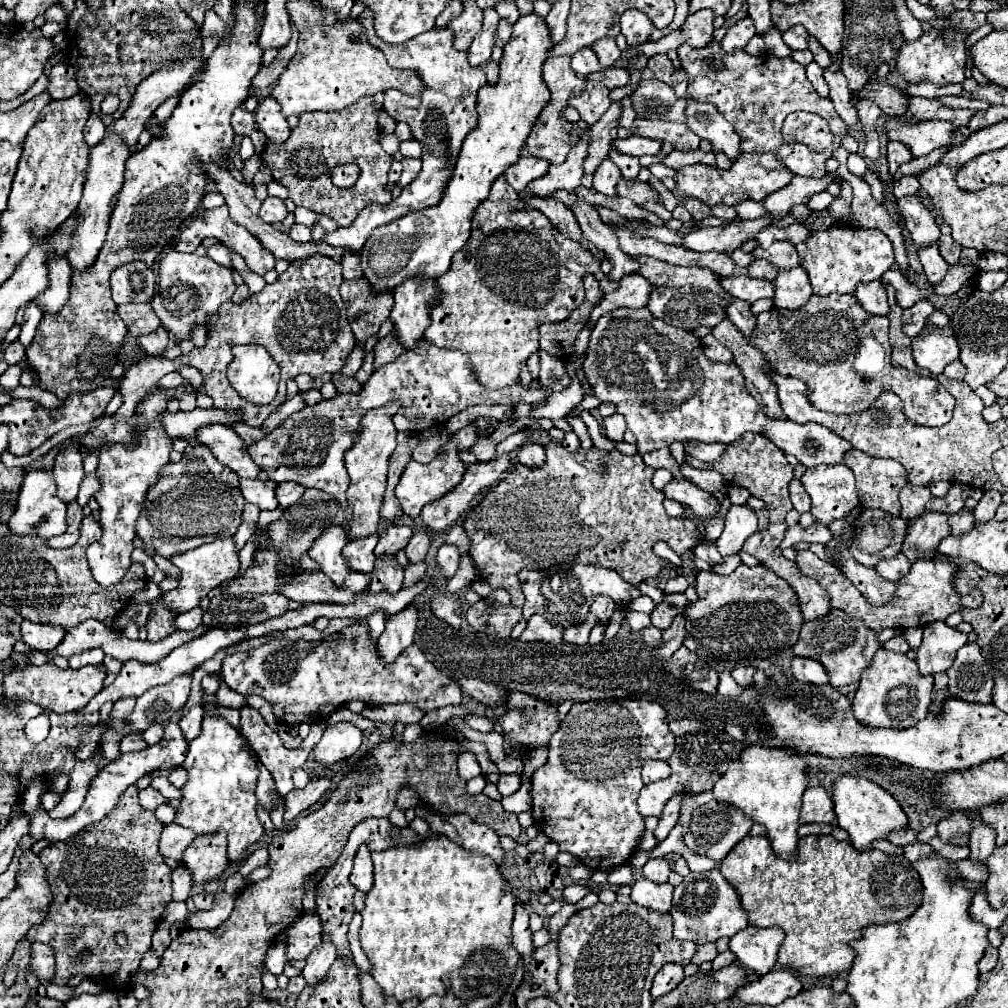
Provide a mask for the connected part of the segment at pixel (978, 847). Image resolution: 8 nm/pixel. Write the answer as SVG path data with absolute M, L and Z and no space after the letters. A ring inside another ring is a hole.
M971 811L969 817L973 819L973 833L969 839L969 849L971 849L969 859L977 863L985 863L985 859L995 851L995 833L991 827L985 827L979 821L977 811Z

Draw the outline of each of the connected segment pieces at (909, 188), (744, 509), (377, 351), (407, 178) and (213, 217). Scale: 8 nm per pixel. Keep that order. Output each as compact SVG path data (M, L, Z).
M901 177L897 183L895 183L895 189L893 189L893 195L897 199L901 197L907 197L907 195L915 195L919 191L919 181L917 177Z
M731 505L725 515L725 529L715 541L719 553L731 555L737 553L743 543L757 531L757 515L749 505Z
M387 335L387 337L381 337L373 349L373 369L377 367L383 367L385 363L393 363L401 353L405 351L403 345L399 345L399 341L395 339L395 335Z
M403 159L403 173L397 181L397 187L403 189L407 183L411 183L421 171L421 159Z
M223 205L223 207L217 207L217 209L211 209L211 211L201 209L201 211L193 217L193 221L191 221L187 227L183 227L183 231L181 231L179 239L177 239L175 251L193 253L193 251L197 249L197 245L199 245L199 239L205 239L205 237L215 237L215 239L219 239L223 245L227 245L229 249L233 249L233 251L237 251L239 255L243 255L247 267L249 267L253 273L257 273L257 275L265 275L269 269L275 267L275 257L273 257L273 253L267 251L267 249L263 249L261 243L259 243L249 231L245 231L241 225L235 225L235 223L231 221L231 217L229 217L225 205Z

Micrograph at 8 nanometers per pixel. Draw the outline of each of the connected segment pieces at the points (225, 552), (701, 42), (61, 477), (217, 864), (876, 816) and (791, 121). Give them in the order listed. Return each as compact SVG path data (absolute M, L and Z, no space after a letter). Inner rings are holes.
M219 537L211 543L205 543L193 551L187 551L187 553L181 553L181 555L175 555L171 559L173 565L177 565L181 569L181 579L179 579L179 585L171 591L165 591L157 597L157 601L165 603L165 607L169 607L173 613L187 613L189 609L193 607L199 607L201 599L213 589L217 587L221 581L227 581L227 579L233 579L239 575L239 553L235 549L235 537Z
M709 9L695 11L687 17L687 21L683 23L683 27L679 31L673 31L659 41L647 41L641 47L629 47L627 51L623 51L621 59L615 63L615 67L625 67L629 59L637 57L637 53L651 57L657 53L667 53L671 49L677 49L683 43L689 43L691 47L705 47L713 37L713 19L715 19L715 15Z
M75 445L65 447L57 455L55 467L53 467L53 477L55 477L55 483L57 483L57 497L65 503L73 501L77 497L79 485L85 477L81 451Z
M225 833L201 835L185 849L183 861L191 873L193 885L219 879L227 867L227 839Z
M845 775L837 779L833 787L833 803L835 803L835 815L839 827L843 827L849 833L849 839L857 851L867 851L873 841L885 839L893 831L907 829L907 815L901 809L901 805L879 785L869 783L865 777L851 777Z
M815 113L787 115L781 135L783 135L785 143L804 143L816 152L831 147L834 140L827 121Z

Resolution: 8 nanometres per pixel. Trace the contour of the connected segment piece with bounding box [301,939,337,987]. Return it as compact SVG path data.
M327 939L307 957L307 965L301 971L301 975L307 981L307 987L313 987L313 983L323 983L325 975L329 975L329 967L333 965L333 961L337 959L335 947L333 943L329 943Z

